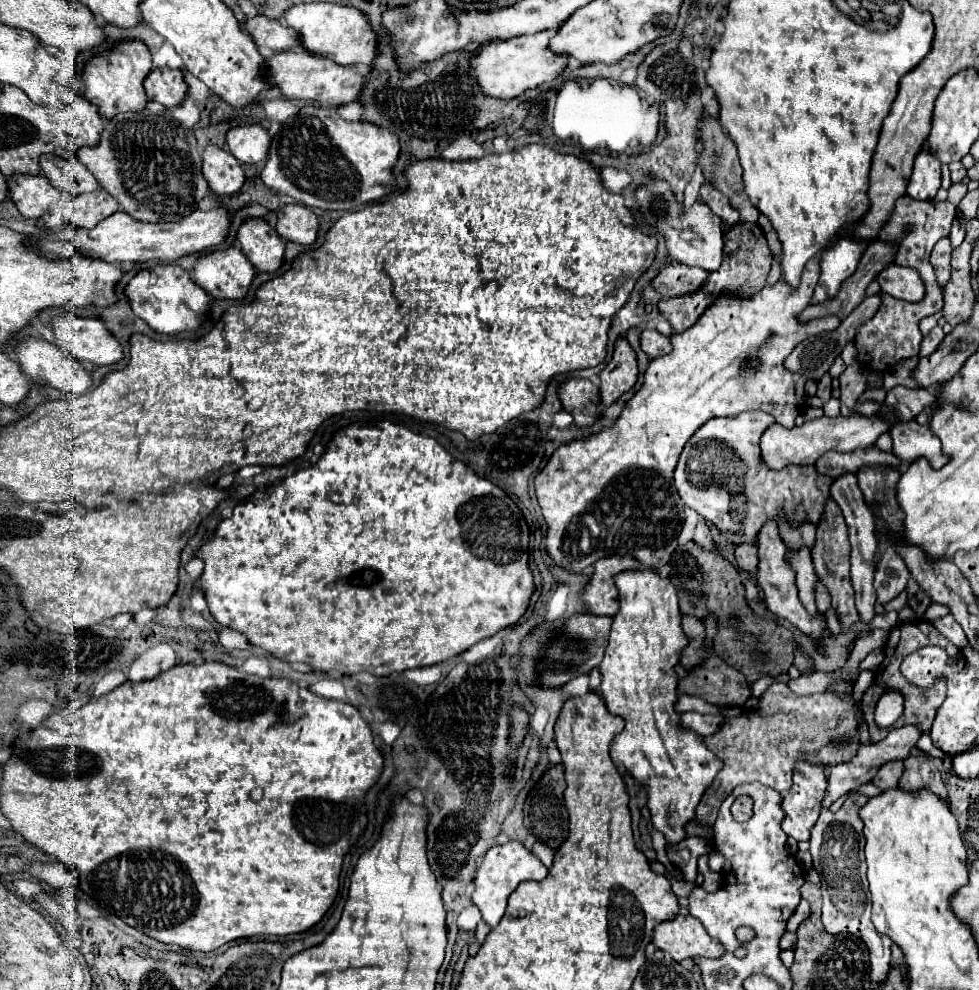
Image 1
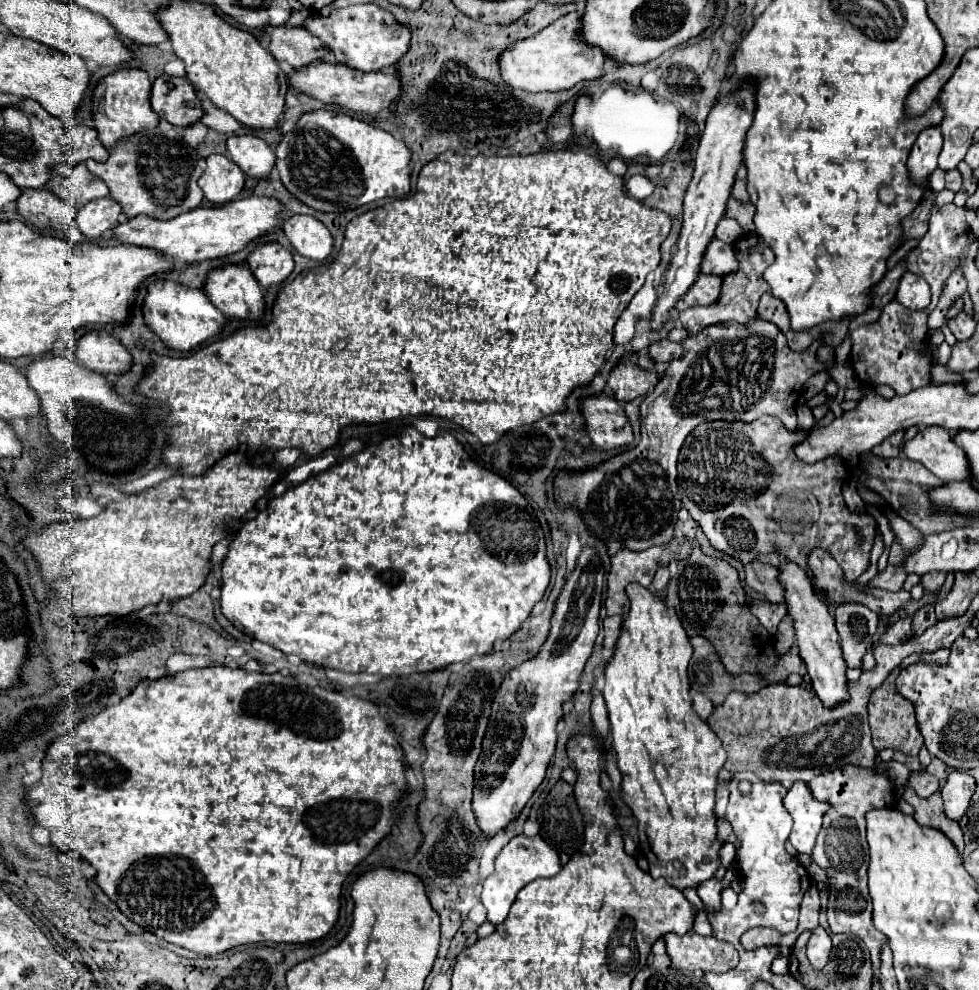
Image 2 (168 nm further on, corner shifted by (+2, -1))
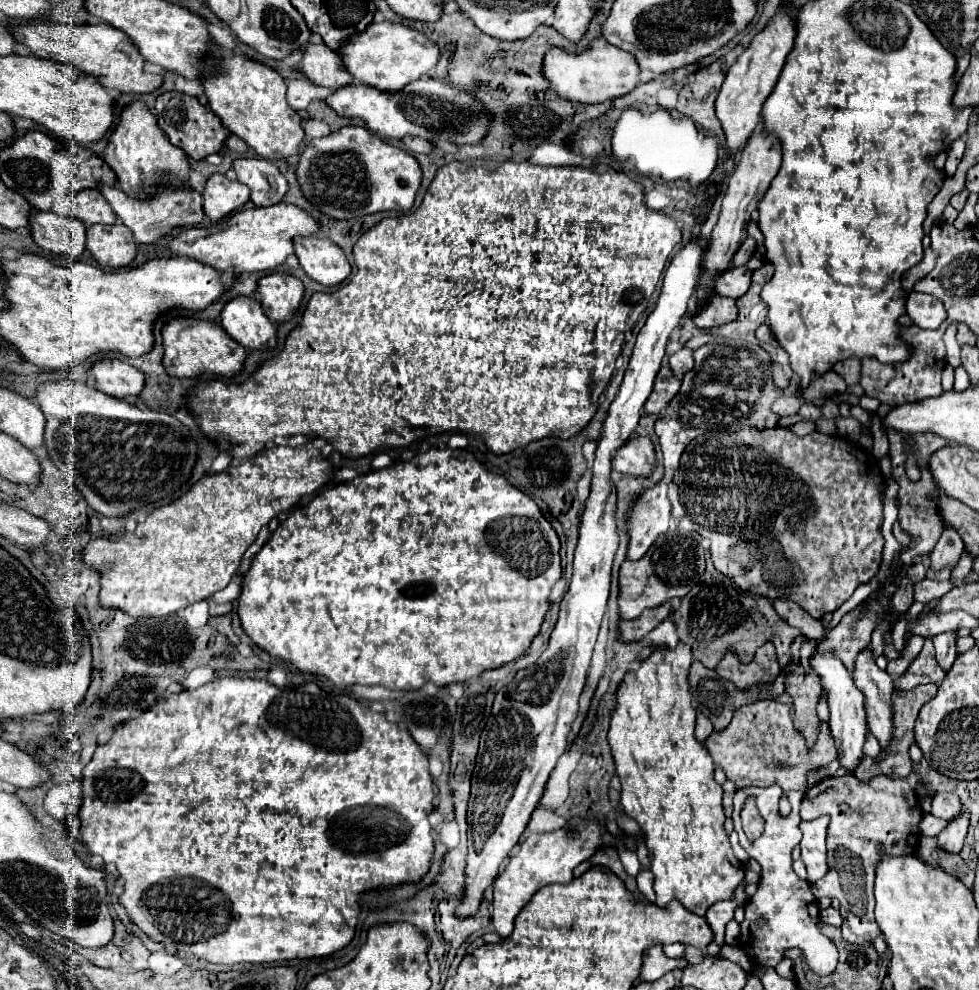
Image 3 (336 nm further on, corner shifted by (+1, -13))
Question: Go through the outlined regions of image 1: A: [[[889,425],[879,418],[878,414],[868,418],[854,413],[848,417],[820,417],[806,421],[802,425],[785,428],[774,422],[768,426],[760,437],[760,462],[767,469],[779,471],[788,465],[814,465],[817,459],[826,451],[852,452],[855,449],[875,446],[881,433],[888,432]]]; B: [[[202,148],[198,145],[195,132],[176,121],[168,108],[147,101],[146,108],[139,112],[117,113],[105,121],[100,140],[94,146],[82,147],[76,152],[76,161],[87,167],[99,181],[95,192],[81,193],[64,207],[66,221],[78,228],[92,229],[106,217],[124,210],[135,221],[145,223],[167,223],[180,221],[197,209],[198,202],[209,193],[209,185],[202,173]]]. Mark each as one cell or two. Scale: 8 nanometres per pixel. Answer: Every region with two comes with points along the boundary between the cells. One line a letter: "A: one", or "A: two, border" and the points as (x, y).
A: one
B: two, border (99, 188), (101, 187), (108, 192), (117, 201), (121, 209)

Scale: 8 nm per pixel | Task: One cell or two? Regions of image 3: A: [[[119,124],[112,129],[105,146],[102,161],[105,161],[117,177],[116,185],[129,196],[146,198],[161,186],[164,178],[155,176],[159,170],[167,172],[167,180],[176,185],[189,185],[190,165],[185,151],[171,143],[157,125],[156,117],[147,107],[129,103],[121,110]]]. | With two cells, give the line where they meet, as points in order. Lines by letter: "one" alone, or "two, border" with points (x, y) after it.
A: one

